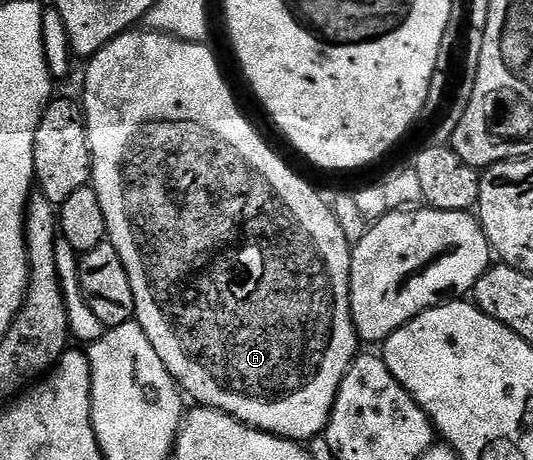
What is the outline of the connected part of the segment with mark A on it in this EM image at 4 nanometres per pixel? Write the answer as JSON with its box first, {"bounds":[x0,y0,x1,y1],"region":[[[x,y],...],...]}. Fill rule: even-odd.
{"bounds":[80,32,360,444],"region":[[[127,32],[112,40],[99,54],[89,59],[86,70],[86,91],[80,97],[81,105],[86,115],[86,131],[90,141],[90,155],[94,161],[94,173],[92,185],[96,196],[100,196],[100,208],[104,208],[104,220],[106,221],[106,233],[108,240],[120,252],[120,260],[124,260],[124,268],[128,268],[128,280],[132,280],[132,296],[134,297],[134,318],[138,326],[144,328],[152,348],[156,348],[156,356],[164,360],[164,368],[172,375],[175,382],[187,395],[195,398],[198,406],[211,406],[213,410],[219,410],[225,414],[231,414],[238,422],[245,422],[246,425],[254,427],[255,430],[262,430],[265,434],[275,434],[277,438],[288,438],[292,442],[306,444],[309,438],[314,438],[325,431],[326,425],[330,423],[330,413],[336,404],[336,396],[342,387],[344,376],[348,368],[353,364],[360,353],[360,339],[350,311],[350,252],[352,245],[344,236],[344,231],[337,222],[331,203],[322,199],[260,135],[254,131],[254,126],[242,115],[222,70],[218,67],[218,58],[209,50],[209,45],[200,42],[184,42],[178,38],[170,37],[169,34],[145,32],[146,34],[134,34],[138,32]]]}

